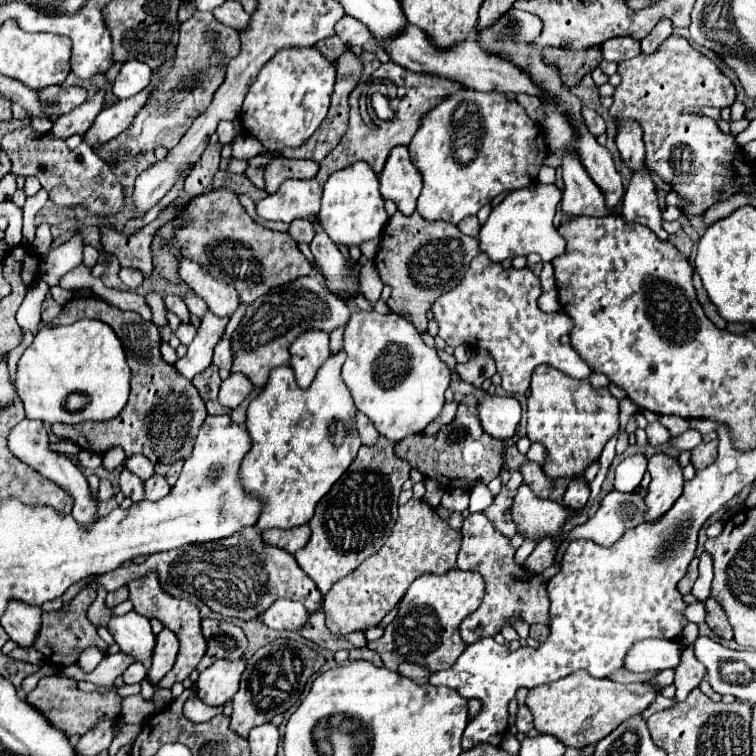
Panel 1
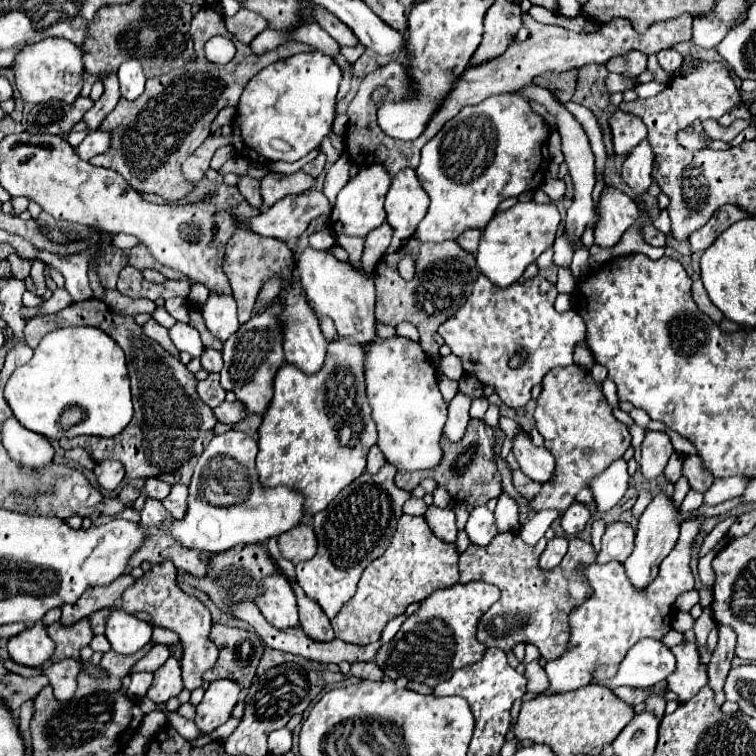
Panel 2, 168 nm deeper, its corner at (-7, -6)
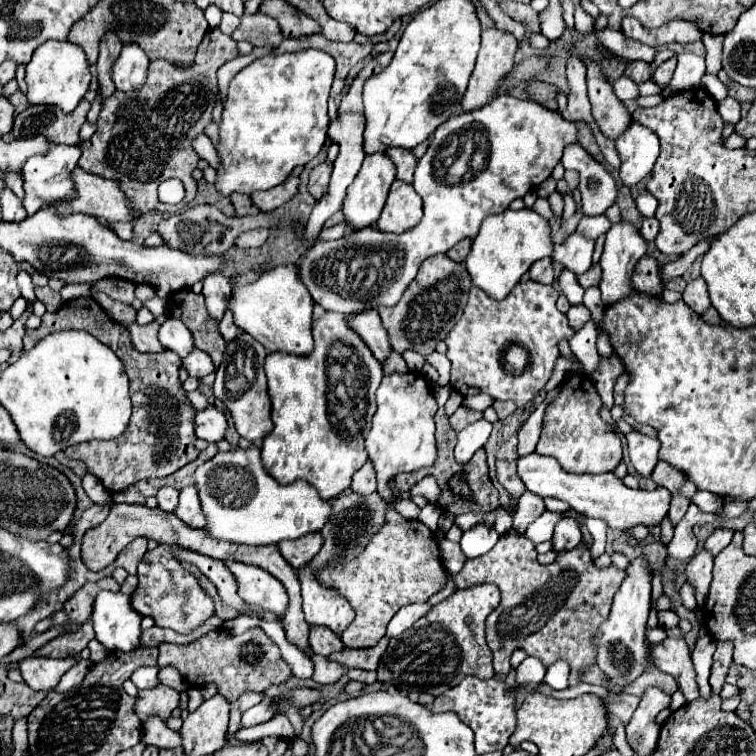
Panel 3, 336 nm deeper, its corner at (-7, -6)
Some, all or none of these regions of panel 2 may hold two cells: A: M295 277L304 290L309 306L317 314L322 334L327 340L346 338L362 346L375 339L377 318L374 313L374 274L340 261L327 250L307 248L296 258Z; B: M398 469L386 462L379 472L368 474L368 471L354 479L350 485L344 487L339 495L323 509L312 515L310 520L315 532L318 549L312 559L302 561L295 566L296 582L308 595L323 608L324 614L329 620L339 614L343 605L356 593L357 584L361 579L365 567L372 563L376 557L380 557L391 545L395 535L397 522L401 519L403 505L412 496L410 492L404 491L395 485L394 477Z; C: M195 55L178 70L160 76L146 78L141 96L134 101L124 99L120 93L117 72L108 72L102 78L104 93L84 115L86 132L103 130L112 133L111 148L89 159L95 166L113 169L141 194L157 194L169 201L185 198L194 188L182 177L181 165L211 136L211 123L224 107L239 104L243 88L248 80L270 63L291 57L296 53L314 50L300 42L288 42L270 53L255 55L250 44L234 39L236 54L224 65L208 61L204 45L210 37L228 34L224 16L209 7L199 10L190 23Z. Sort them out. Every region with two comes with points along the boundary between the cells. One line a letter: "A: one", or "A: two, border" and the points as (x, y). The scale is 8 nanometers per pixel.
A: two, border (318, 318), (326, 315), (334, 323), (340, 337)
B: one
C: two, border (122, 96), (104, 117), (98, 126), (99, 128)

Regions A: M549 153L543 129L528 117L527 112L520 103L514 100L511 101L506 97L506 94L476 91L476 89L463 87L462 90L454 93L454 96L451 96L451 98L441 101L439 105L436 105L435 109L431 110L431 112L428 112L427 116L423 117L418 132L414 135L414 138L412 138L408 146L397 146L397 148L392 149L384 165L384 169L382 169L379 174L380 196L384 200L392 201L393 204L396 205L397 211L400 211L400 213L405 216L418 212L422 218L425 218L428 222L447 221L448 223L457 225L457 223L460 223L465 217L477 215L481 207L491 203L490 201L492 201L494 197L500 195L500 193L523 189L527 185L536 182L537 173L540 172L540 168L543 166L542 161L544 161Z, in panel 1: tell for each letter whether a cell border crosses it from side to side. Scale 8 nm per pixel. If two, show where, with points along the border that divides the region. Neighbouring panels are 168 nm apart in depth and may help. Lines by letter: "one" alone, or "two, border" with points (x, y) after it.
A: two, border (407, 146), (411, 163), (422, 177), (422, 188), (417, 196), (415, 211)

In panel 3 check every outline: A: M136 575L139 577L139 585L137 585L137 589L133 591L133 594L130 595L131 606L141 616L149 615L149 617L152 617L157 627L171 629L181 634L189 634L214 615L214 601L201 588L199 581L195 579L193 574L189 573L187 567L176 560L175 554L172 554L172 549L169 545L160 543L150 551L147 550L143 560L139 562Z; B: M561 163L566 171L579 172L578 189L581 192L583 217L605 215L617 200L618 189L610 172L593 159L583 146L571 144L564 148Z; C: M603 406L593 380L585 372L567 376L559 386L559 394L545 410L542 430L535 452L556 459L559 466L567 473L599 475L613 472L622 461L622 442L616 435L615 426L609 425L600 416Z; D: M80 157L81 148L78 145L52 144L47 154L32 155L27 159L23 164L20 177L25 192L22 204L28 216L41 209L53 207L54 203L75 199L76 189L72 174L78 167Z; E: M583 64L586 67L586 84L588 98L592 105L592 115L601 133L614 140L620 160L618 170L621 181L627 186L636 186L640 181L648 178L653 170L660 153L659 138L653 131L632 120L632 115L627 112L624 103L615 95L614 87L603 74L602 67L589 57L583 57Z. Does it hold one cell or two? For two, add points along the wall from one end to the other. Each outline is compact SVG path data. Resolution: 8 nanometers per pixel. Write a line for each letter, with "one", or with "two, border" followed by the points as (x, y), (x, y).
A: one
B: one
C: one
D: one
E: two, border (631, 119), (626, 129), (613, 139)

